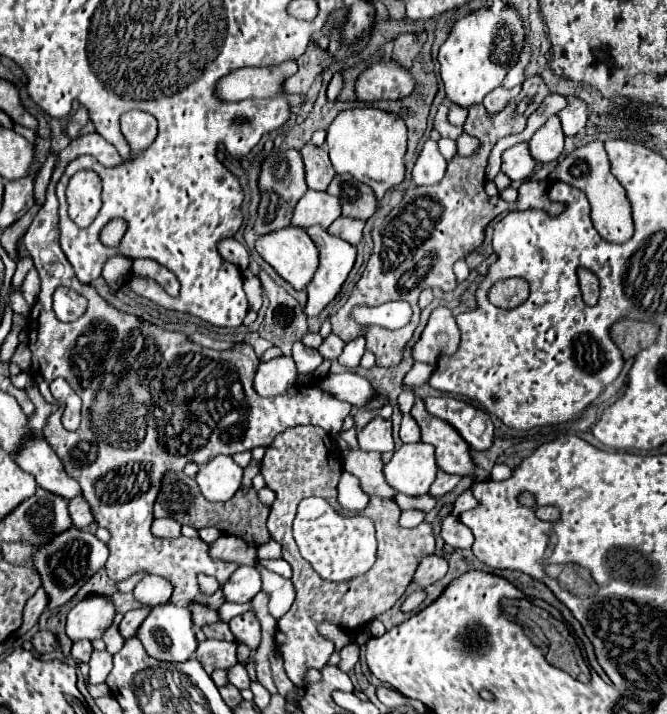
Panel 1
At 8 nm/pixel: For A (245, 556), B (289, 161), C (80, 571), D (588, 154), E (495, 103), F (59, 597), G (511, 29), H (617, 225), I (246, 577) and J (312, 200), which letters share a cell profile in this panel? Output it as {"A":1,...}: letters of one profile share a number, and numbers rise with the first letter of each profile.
{"A":1,"B":2,"C":3,"D":4,"E":5,"F":3,"G":6,"H":4,"I":7,"J":8}

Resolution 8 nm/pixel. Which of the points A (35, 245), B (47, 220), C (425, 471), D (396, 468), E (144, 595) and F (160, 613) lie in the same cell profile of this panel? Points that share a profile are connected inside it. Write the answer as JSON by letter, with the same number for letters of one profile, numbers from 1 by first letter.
{"A":1,"B":1,"C":2,"D":2,"E":3,"F":4}

